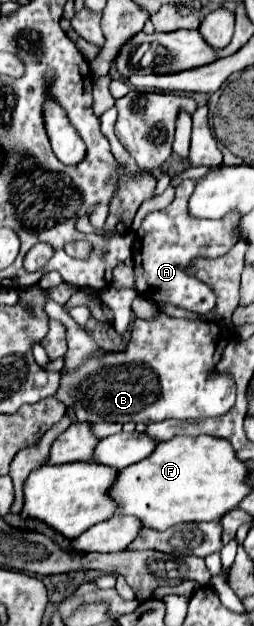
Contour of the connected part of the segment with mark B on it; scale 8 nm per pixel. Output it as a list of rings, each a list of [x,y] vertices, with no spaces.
[[[54,300],[46,302],[46,312],[52,320],[60,320],[66,326],[66,368],[78,368],[70,378],[62,378],[60,390],[56,398],[66,406],[74,408],[74,414],[80,422],[162,422],[166,418],[190,420],[190,418],[206,418],[206,416],[222,416],[228,412],[236,398],[236,382],[232,376],[218,372],[218,362],[224,350],[224,344],[230,342],[228,330],[222,330],[214,322],[200,322],[200,320],[184,320],[184,318],[170,318],[166,314],[158,316],[152,322],[134,318],[132,322],[132,338],[122,352],[108,352],[104,360],[88,360],[90,354],[98,348],[94,340],[84,332],[84,328],[74,322],[74,318]]]

